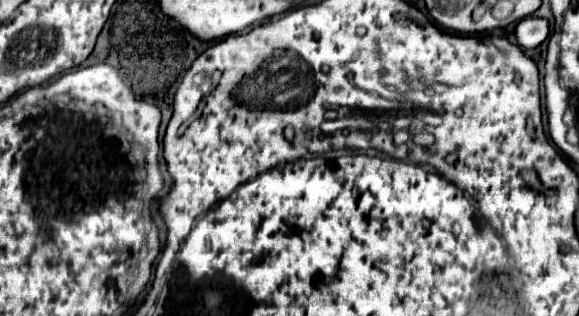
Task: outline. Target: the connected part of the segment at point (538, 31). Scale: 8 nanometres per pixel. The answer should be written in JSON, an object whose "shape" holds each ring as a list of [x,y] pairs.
{"shape":[[[525,17],[515,27],[517,45],[523,47],[523,49],[535,49],[537,45],[541,45],[547,39],[547,35],[549,35],[549,23],[547,23],[547,19]]]}

